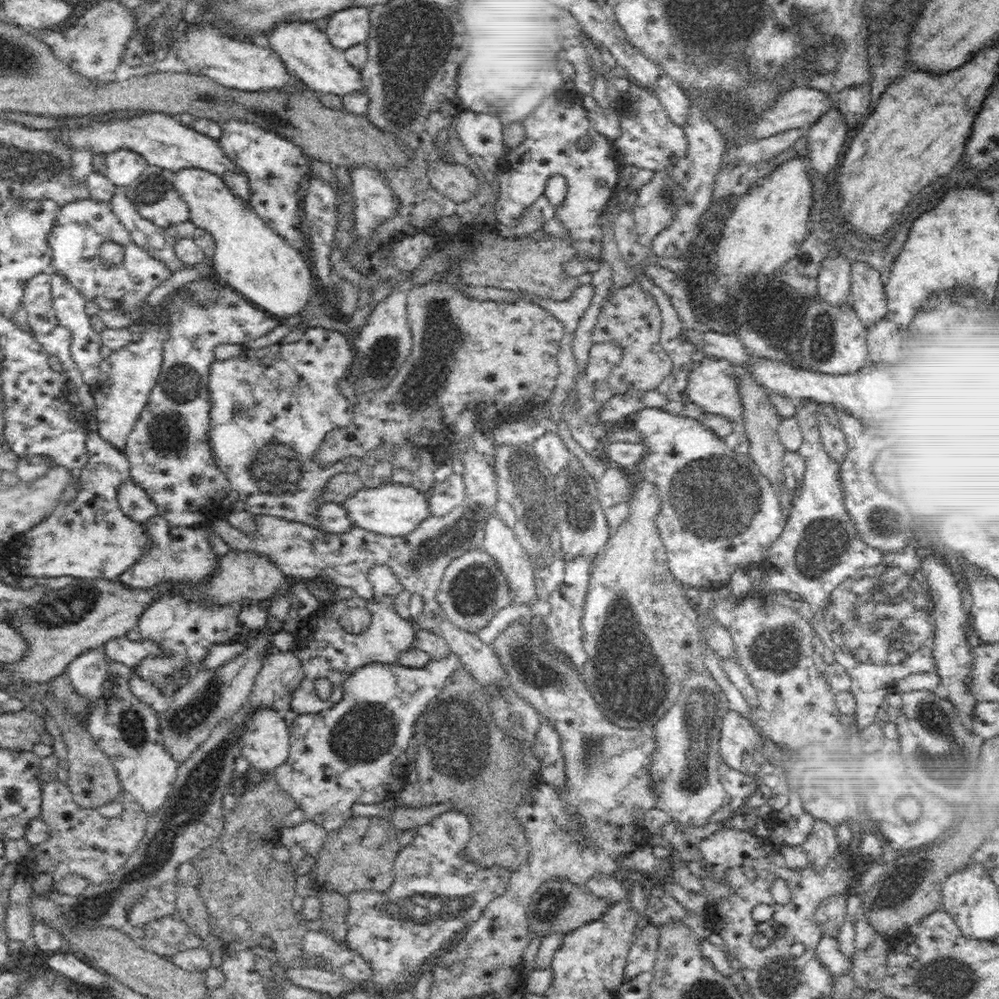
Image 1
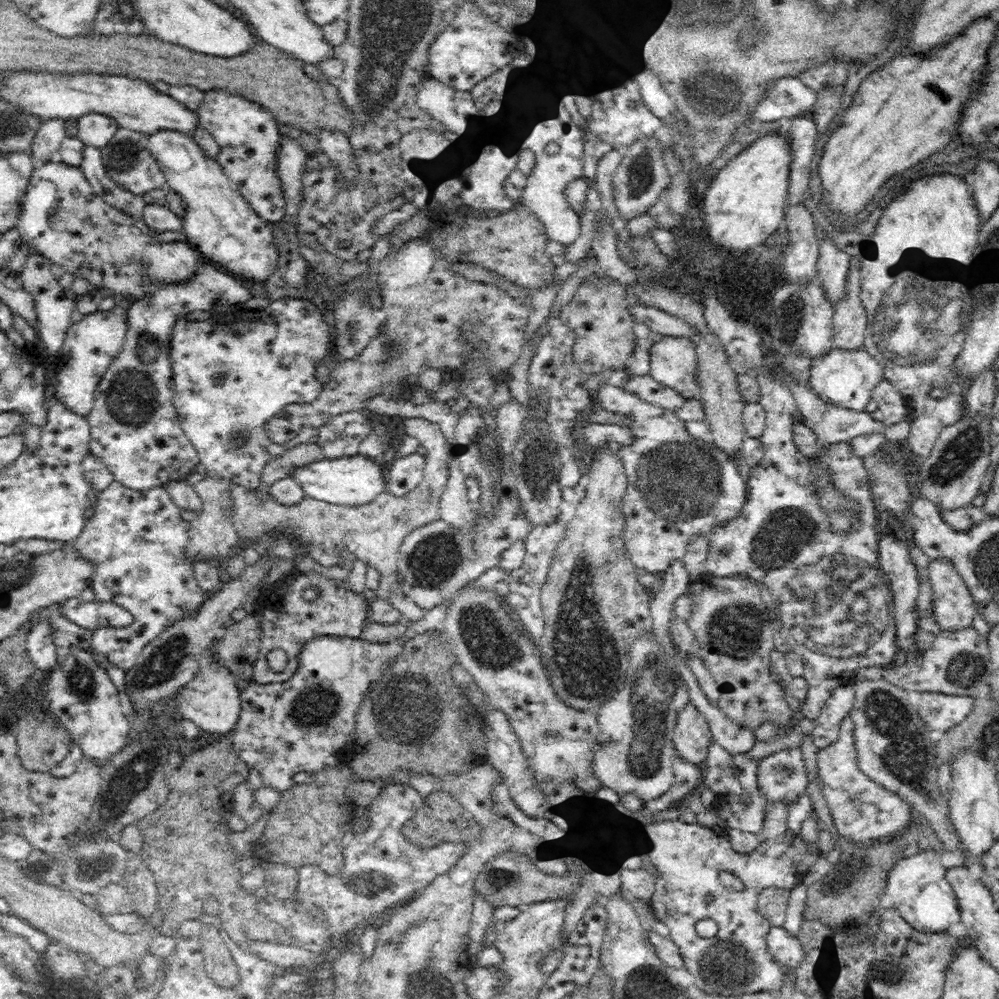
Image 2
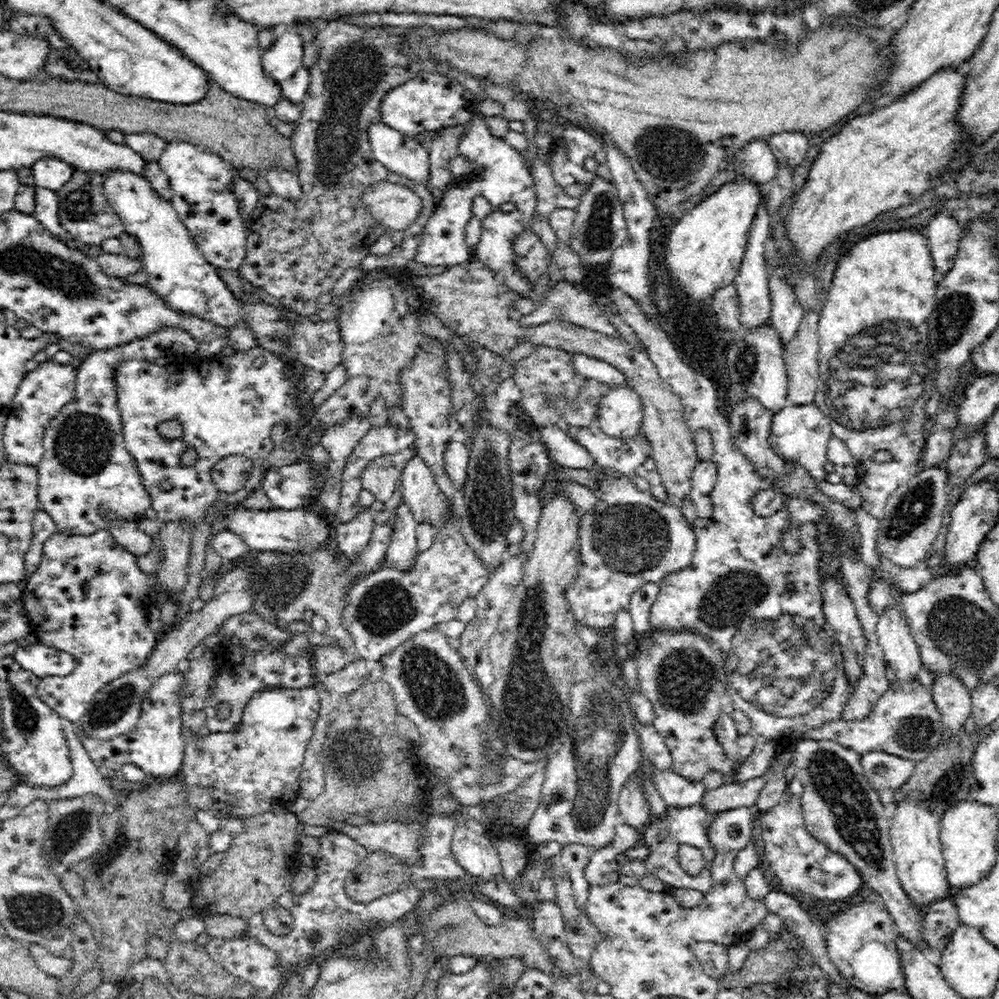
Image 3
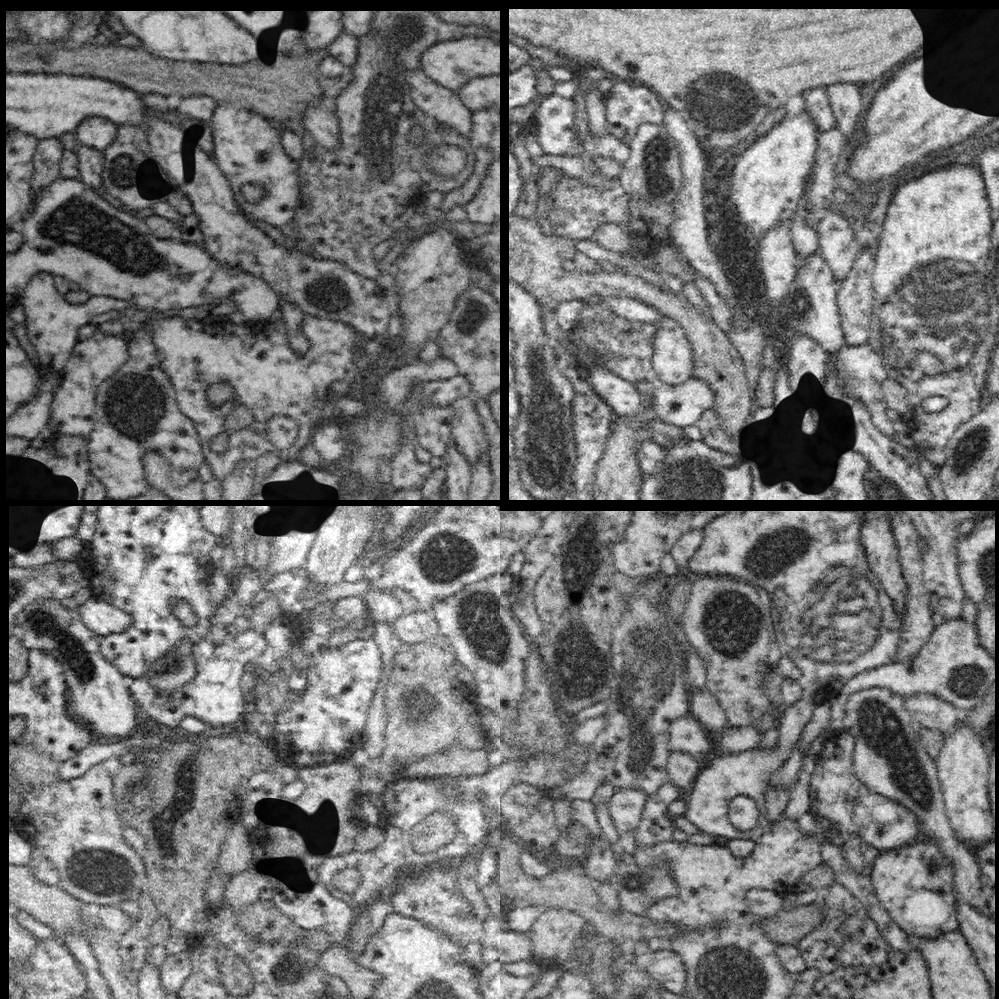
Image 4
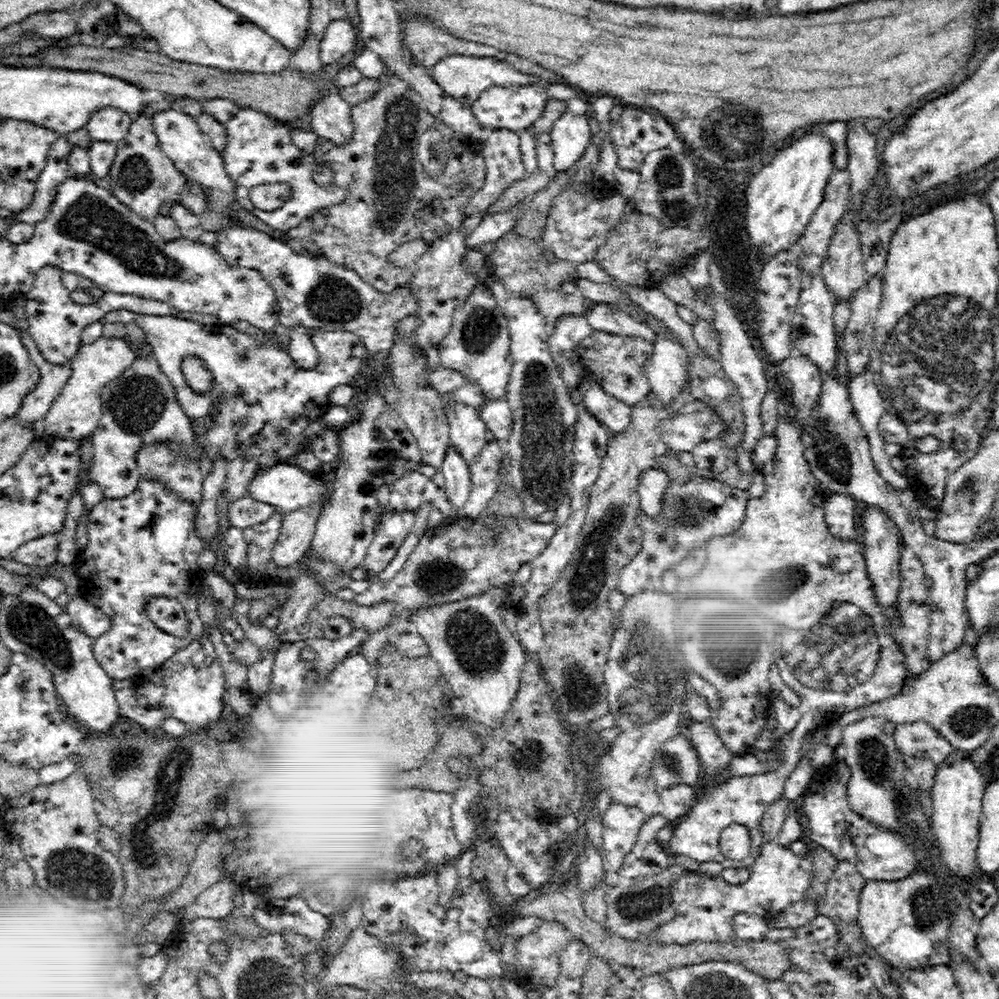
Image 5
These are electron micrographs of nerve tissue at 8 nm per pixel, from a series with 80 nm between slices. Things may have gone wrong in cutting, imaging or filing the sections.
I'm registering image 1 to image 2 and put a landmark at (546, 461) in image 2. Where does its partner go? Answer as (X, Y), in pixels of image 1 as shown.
(583, 480)

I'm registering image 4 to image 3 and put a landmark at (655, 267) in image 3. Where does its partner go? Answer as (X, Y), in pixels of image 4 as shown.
(708, 217)

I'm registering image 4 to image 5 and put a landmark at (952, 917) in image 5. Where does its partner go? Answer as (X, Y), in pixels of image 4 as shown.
(963, 878)

